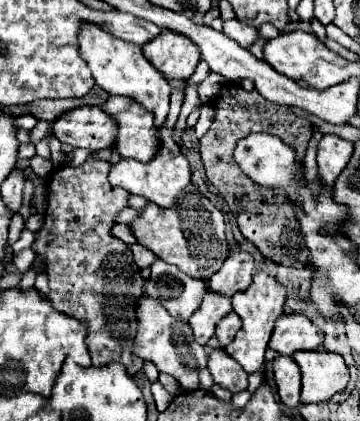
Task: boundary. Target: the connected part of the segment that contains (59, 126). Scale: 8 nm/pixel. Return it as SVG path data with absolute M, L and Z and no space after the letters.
M80 106L58 116L50 132L62 144L98 152L100 148L114 148L112 140L116 138L116 124L98 106Z

